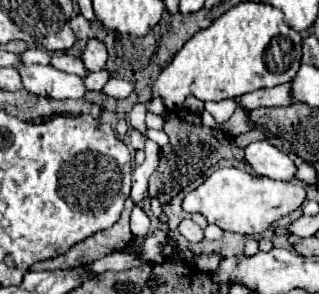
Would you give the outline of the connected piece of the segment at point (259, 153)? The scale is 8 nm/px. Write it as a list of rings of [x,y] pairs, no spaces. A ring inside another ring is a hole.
[[[267,140],[251,142],[243,148],[243,154],[257,174],[267,176],[271,180],[295,180],[295,162]]]

